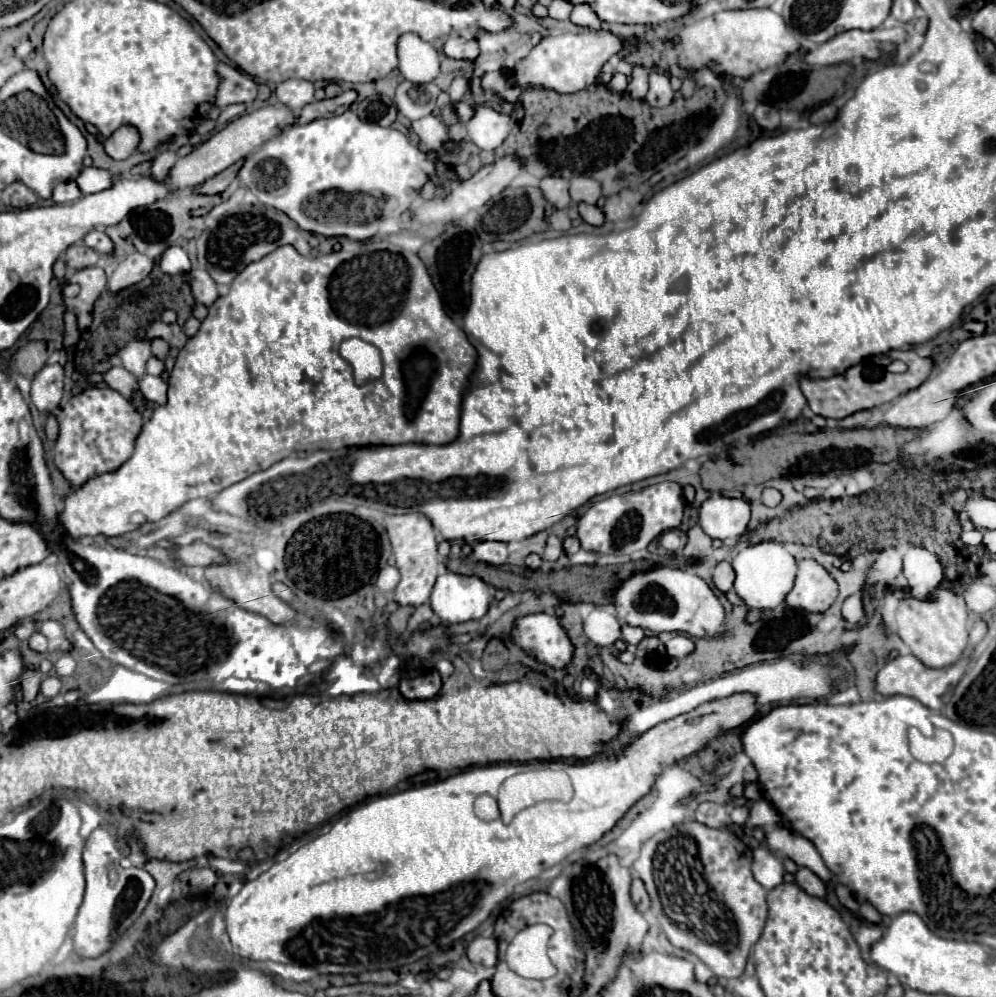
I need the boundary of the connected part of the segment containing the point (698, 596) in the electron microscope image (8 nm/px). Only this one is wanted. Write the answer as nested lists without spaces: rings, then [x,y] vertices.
[[[657,567],[647,573],[637,573],[629,577],[617,591],[615,601],[617,613],[625,623],[661,631],[689,633],[699,639],[719,639],[723,637],[725,627],[725,609],[713,589],[693,571],[675,569],[675,567]]]

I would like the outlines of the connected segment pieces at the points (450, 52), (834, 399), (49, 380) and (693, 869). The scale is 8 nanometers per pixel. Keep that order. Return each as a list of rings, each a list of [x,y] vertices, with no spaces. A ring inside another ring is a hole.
[[[447,37],[443,41],[443,53],[451,59],[469,59],[473,61],[479,55],[479,47],[475,41],[467,41],[463,37]]]
[[[889,351],[887,359],[901,359],[907,363],[907,371],[905,373],[889,373],[883,367],[883,357],[881,359],[865,359],[853,367],[849,367],[845,373],[841,375],[833,375],[827,379],[809,379],[809,377],[801,377],[799,385],[803,395],[807,397],[807,405],[811,407],[813,413],[829,419],[843,419],[855,411],[861,409],[873,409],[879,407],[887,401],[891,401],[893,397],[897,397],[903,391],[915,389],[919,387],[931,373],[931,359],[923,359],[919,355],[915,355],[913,351]]]
[[[45,365],[33,379],[29,399],[31,407],[37,413],[51,415],[63,397],[63,367],[61,365]]]
[[[687,821],[651,837],[641,847],[641,857],[633,863],[651,897],[651,911],[659,917],[669,941],[697,955],[717,977],[737,979],[743,975],[749,949],[767,921],[767,889],[753,879],[751,861],[751,849],[729,829],[711,829],[697,821]]]

